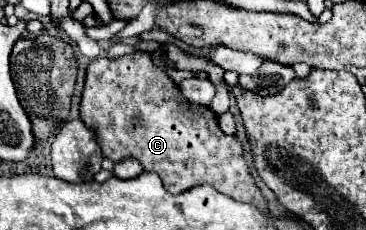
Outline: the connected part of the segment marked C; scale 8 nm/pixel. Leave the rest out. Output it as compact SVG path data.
M136 49L116 61L92 59L86 71L80 119L96 133L104 157L114 163L126 157L138 159L144 171L156 171L162 177L170 193L208 183L236 201L250 201L262 211L266 209L266 199L258 193L242 157L242 145L236 137L220 131L212 109L186 101L178 85L152 65L148 51Z

